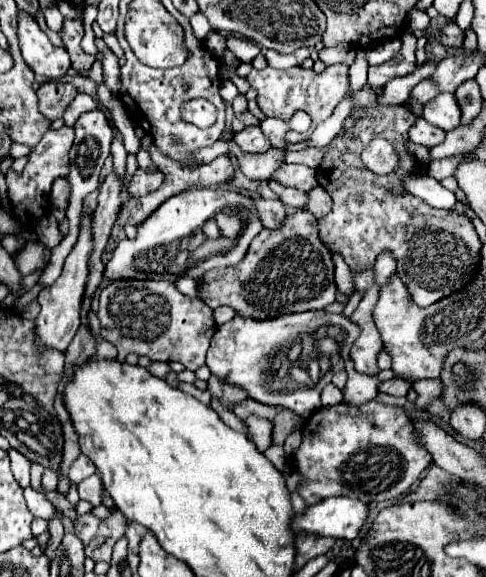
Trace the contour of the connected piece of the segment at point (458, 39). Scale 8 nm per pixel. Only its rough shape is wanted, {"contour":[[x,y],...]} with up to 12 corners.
{"contour":[[456,22],[440,30],[444,46],[462,48],[464,32]]}

